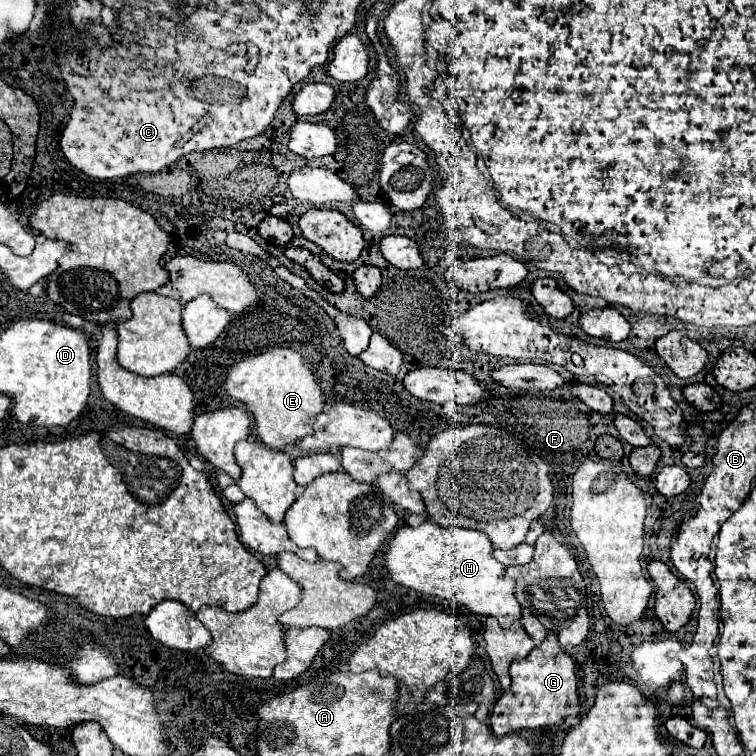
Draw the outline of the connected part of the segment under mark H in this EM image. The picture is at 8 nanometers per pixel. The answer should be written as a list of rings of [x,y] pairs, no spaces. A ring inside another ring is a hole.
[[[423,521],[419,527],[401,527],[395,531],[395,535],[389,539],[387,549],[385,549],[385,559],[383,567],[387,569],[389,577],[403,587],[409,587],[419,593],[435,595],[447,601],[455,601],[465,605],[469,611],[477,615],[487,615],[495,617],[503,627],[509,627],[513,621],[521,619],[521,605],[513,595],[513,579],[505,577],[505,567],[491,557],[493,545],[487,539],[485,533],[471,531],[471,529],[449,529],[449,527],[439,527],[433,521]]]

